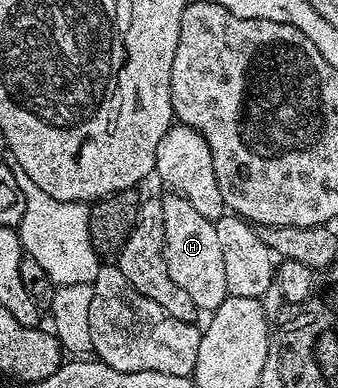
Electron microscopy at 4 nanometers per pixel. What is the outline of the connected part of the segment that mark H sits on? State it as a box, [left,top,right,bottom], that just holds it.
[161,193,228,313]

